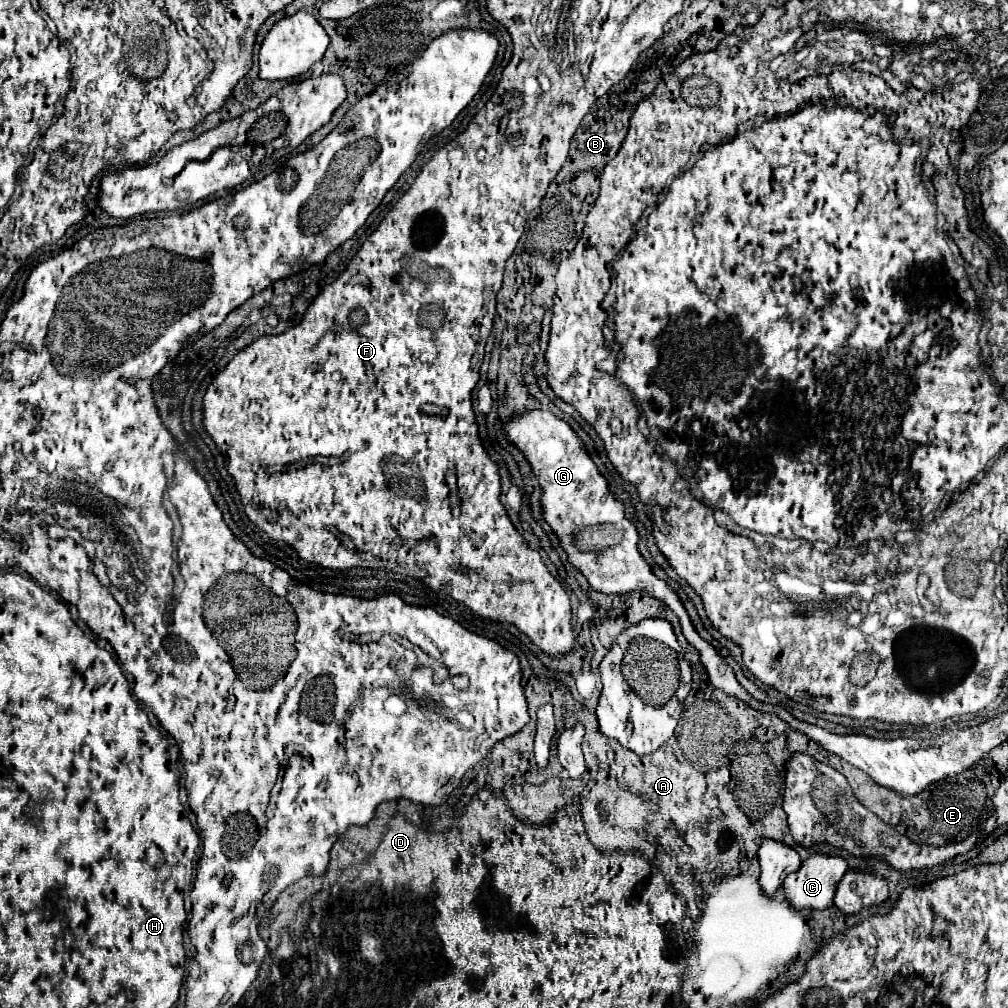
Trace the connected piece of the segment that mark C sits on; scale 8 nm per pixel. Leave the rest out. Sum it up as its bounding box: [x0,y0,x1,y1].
[784,856,848,910]

